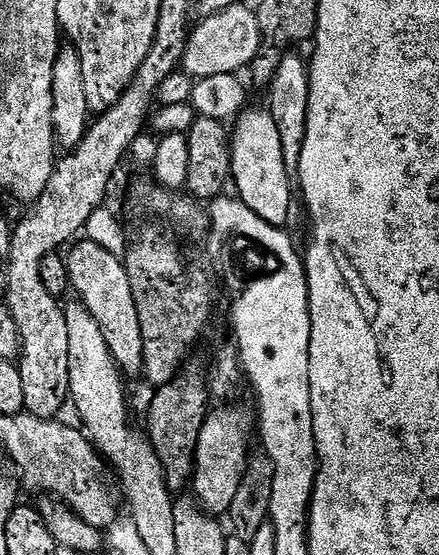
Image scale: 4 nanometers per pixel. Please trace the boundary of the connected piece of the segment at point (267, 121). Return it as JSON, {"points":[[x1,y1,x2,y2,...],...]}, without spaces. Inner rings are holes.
{"points":[[244,109,235,120,230,131,230,142,232,144,232,178,231,182,236,183,235,194,241,203,245,203,254,213,267,223,278,228,285,226,288,214,292,211,292,191,294,195,294,183,290,180,290,172,286,169,286,157,282,157,282,137,278,137,278,125,274,121,272,114,267,109,260,111,250,111]]}

